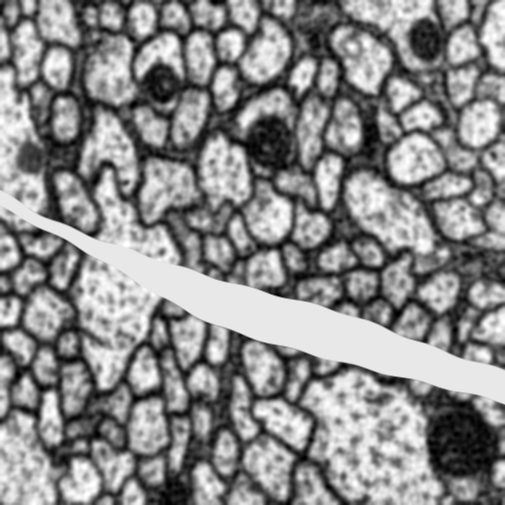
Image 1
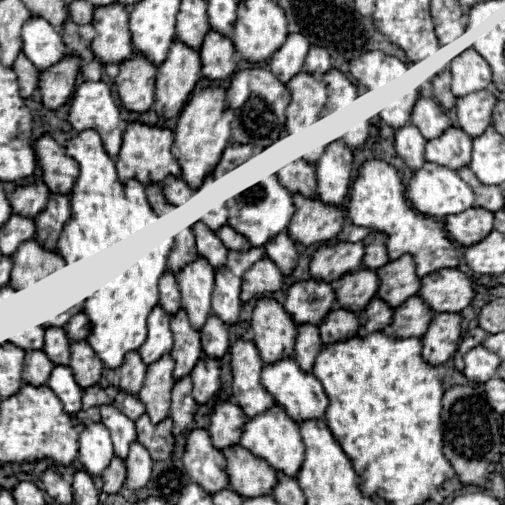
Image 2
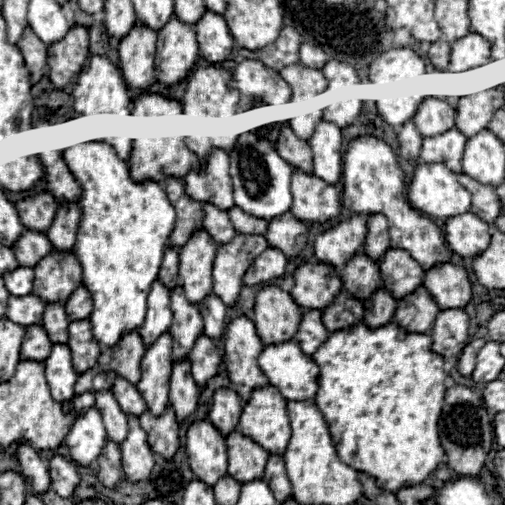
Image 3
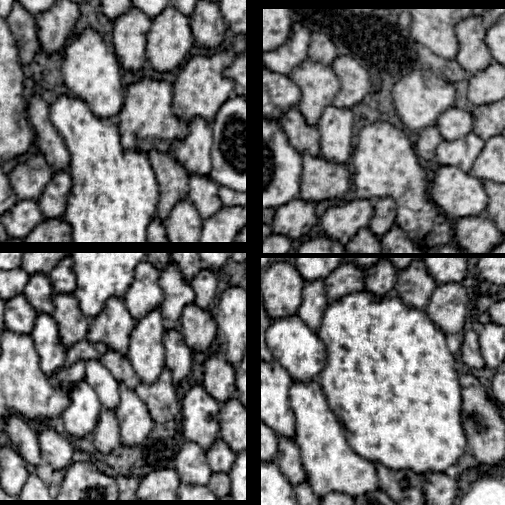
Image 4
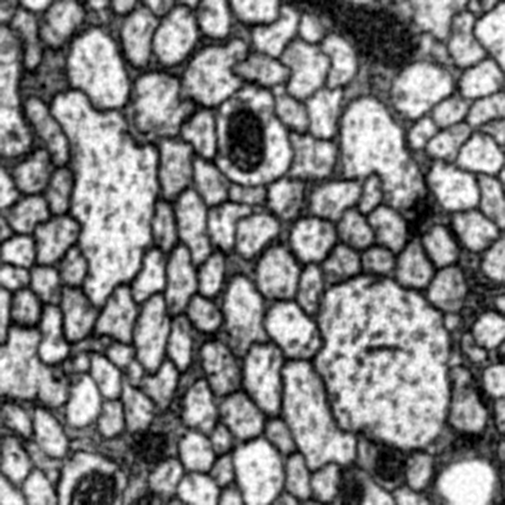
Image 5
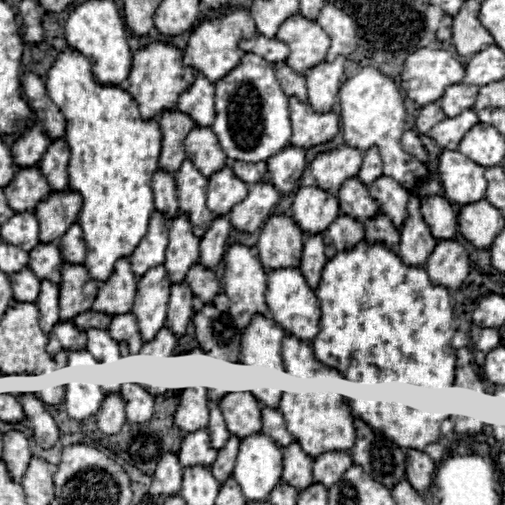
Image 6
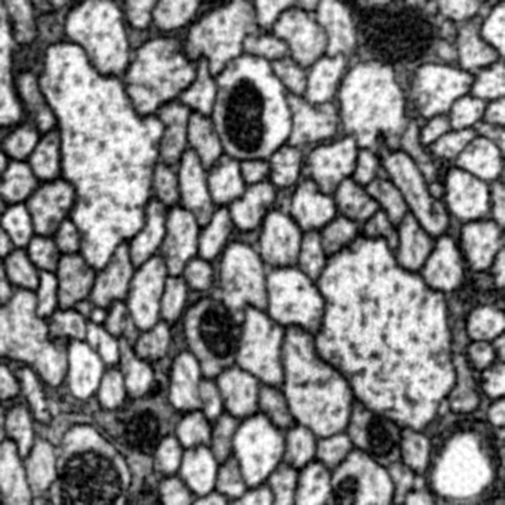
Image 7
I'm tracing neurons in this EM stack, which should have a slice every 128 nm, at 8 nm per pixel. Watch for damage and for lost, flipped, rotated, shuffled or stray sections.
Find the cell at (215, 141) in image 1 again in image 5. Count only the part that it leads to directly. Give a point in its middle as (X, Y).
(209, 80)

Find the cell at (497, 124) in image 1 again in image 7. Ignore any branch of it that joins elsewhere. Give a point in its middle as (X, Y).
(483, 158)

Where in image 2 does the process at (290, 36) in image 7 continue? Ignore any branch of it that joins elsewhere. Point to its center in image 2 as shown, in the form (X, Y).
(309, 94)

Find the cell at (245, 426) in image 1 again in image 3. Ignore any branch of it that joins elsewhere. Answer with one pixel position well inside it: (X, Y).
(242, 343)

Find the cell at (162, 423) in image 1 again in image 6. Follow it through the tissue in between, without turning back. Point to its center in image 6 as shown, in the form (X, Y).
(151, 305)

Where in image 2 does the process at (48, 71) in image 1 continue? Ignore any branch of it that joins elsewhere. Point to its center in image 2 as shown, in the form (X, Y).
(41, 42)

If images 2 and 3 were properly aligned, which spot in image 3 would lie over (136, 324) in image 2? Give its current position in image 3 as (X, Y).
(134, 317)

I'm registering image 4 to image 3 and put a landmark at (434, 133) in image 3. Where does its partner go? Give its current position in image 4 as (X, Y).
(446, 135)

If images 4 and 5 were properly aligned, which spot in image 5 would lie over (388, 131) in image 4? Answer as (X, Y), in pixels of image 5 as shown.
(374, 122)

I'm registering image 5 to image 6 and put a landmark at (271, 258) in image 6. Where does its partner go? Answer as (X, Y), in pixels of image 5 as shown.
(271, 273)

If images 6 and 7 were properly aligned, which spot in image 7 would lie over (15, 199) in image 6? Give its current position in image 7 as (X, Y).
(7, 205)

